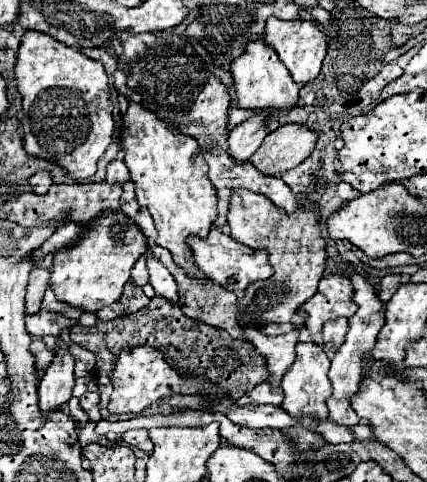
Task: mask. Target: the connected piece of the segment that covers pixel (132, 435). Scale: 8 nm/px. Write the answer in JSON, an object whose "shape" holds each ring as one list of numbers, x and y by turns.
{"shape":[[129,430,123,434,123,442,129,444,129,446,135,446,143,452,153,452,153,444,151,444,151,438,147,434,147,430]]}

